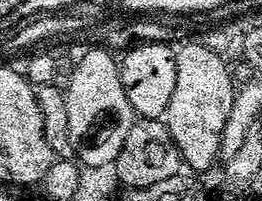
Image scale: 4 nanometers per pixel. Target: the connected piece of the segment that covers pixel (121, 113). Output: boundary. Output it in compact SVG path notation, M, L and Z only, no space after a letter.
M91 47L83 58L79 57L74 62L72 77L63 98L74 156L84 166L92 165L95 169L102 165L114 166L117 151L121 151L121 143L125 143L129 127L133 127L137 120L137 115L125 96L125 87L121 87L118 60L102 47Z

